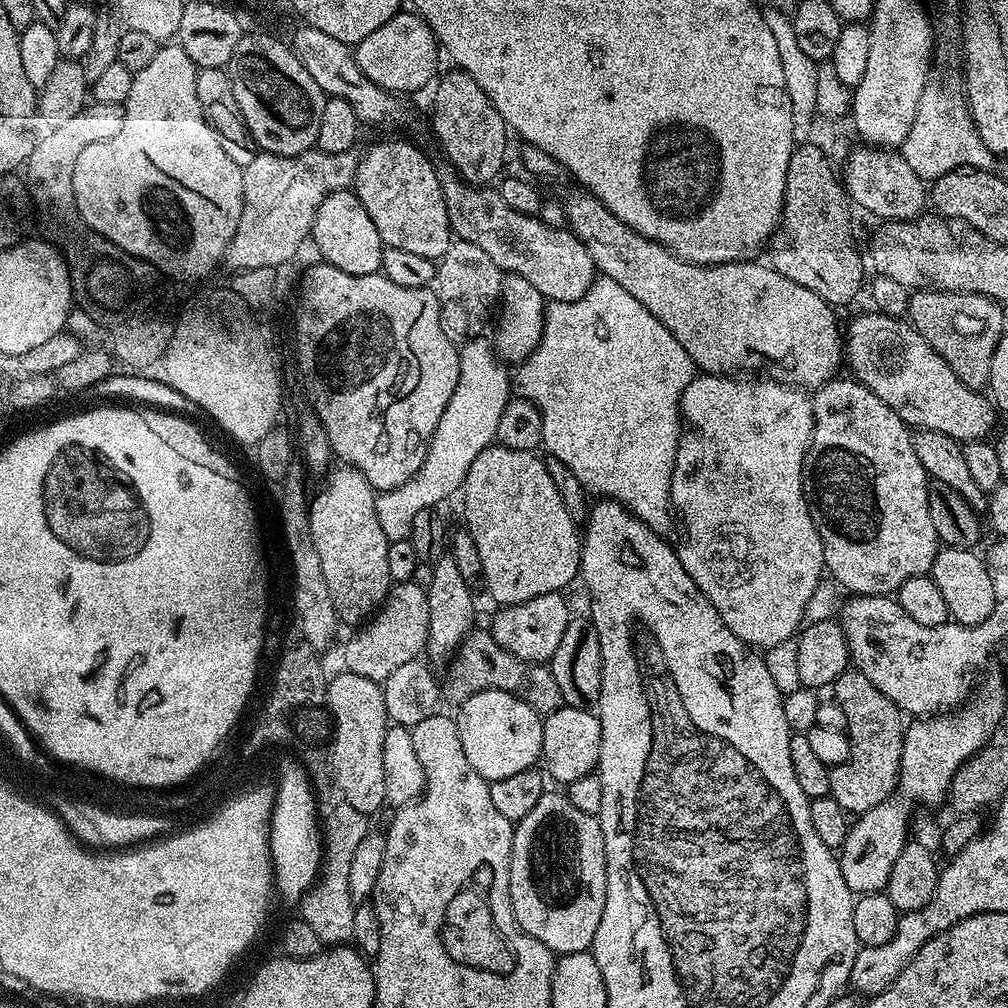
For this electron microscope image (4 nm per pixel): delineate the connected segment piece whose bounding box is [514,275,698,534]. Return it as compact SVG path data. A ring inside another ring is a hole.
M597 275L596 281L590 286L590 290L586 290L586 294L582 294L582 298L578 298L574 302L554 300L545 307L542 338L534 351L515 369L514 380L515 383L516 380L520 383L519 395L525 400L534 402L534 406L538 406L538 410L542 414L543 451L549 456L558 458L560 462L564 462L575 478L578 478L581 486L589 493L597 492L597 497L615 500L627 512L635 514L643 524L653 528L655 532L664 534L670 528L671 470L676 465L676 452L680 448L682 435L680 399L686 386L692 381L693 376L697 375L697 372L698 369L693 364L690 354L686 354L686 350L682 350L682 342L678 342L678 338L674 338L674 334L670 334L670 330L666 330L666 326L662 326L662 322L658 322L658 318L654 318L654 314L650 314L650 310L646 310L646 306L642 306L642 302L638 302L638 298L626 294L626 290L622 290L622 286L618 286L618 282Z

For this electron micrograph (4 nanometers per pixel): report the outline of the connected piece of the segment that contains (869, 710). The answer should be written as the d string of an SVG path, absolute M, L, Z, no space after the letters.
M849 670L844 672L830 692L840 703L844 715L849 742L849 758L844 764L830 771L830 790L828 795L849 814L859 814L878 806L896 787L900 770L900 751L904 745L905 725L900 724L902 713L866 674Z

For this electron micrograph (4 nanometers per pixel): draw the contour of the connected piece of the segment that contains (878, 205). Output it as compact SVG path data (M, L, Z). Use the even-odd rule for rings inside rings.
M879 146L853 147L842 168L842 183L857 209L865 208L870 215L880 216L881 221L915 221L926 208L925 181L916 176L903 155L896 150Z

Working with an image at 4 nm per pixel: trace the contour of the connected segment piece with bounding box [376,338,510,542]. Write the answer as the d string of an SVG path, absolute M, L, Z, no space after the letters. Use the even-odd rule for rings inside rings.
M484 338L461 344L458 351L458 386L454 386L454 394L450 394L450 402L446 410L442 410L442 418L438 418L438 426L434 430L422 466L412 475L411 480L394 490L381 492L376 497L378 522L382 522L382 530L389 542L409 539L414 518L418 518L422 510L435 508L447 496L456 496L464 487L470 466L474 466L474 458L478 458L481 450L496 440L498 421L510 399L509 369L498 363L493 345L489 341L487 344Z

